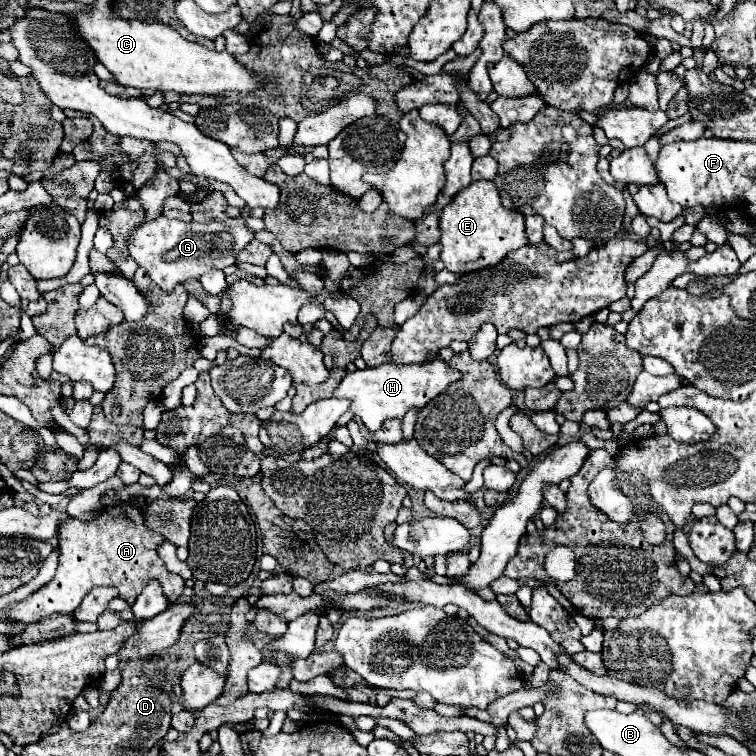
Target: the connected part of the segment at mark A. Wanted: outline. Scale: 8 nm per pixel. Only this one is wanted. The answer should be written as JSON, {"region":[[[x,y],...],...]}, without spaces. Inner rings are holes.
{"region":[[[128,502],[104,508],[94,520],[88,522],[78,518],[66,520],[58,528],[58,538],[60,560],[56,576],[50,580],[50,584],[46,584],[46,588],[42,586],[30,598],[14,604],[10,608],[12,620],[32,624],[52,614],[72,614],[94,586],[118,588],[118,598],[126,600],[130,606],[134,604],[146,582],[156,576],[162,582],[164,594],[170,602],[174,602],[184,590],[184,578],[168,572],[166,564],[158,556],[158,546],[166,540],[162,540],[162,536],[158,536],[154,530],[146,528],[144,514]]]}

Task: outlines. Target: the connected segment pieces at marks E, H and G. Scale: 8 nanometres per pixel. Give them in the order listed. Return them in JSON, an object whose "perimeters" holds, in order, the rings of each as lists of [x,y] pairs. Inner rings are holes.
{"perimeters":[[[[476,180],[458,192],[458,196],[454,196],[454,200],[442,208],[440,232],[440,258],[444,266],[456,274],[494,266],[510,250],[518,250],[520,246],[528,244],[524,234],[524,216],[502,208],[496,184],[492,180]]],[[[440,358],[424,364],[382,364],[376,368],[346,372],[342,382],[332,392],[332,398],[348,398],[352,402],[350,412],[374,432],[380,430],[384,420],[402,418],[408,408],[422,408],[428,400],[432,400],[438,392],[442,392],[450,382],[458,378],[460,374]]],[[[160,216],[150,222],[142,222],[128,238],[130,256],[140,268],[164,290],[172,292],[176,284],[184,284],[190,278],[200,278],[208,270],[224,270],[236,262],[238,252],[254,238],[246,226],[226,226],[222,222],[182,222]]]]}

